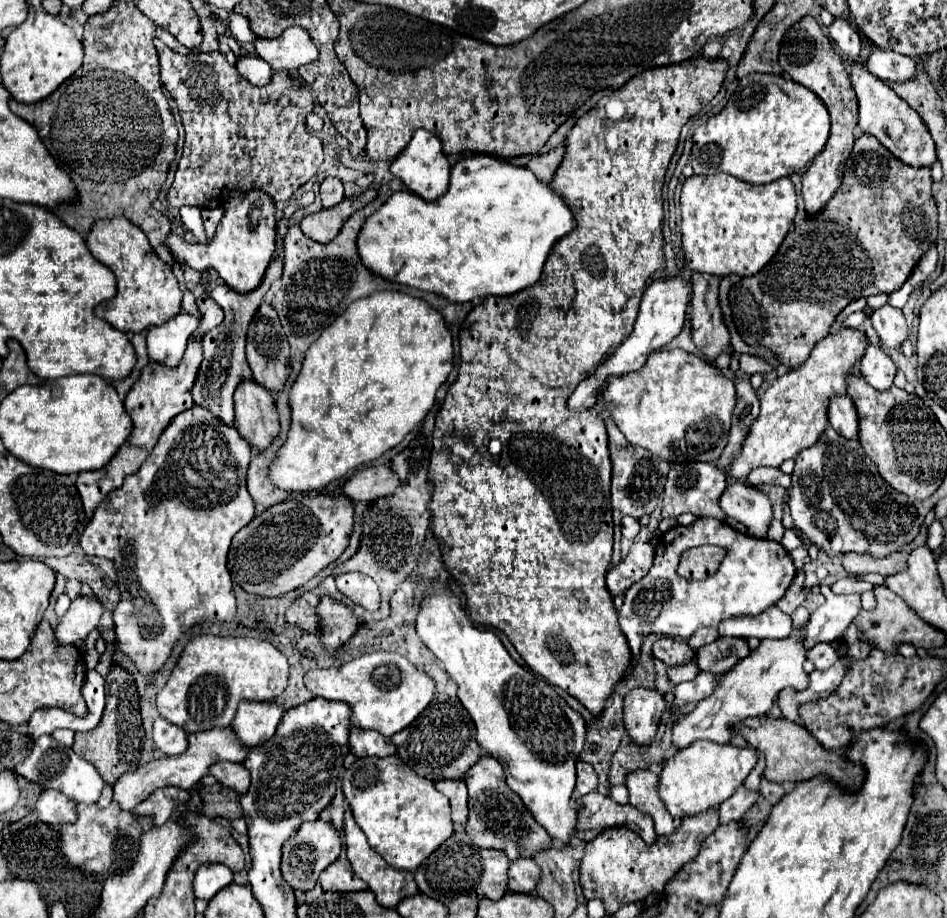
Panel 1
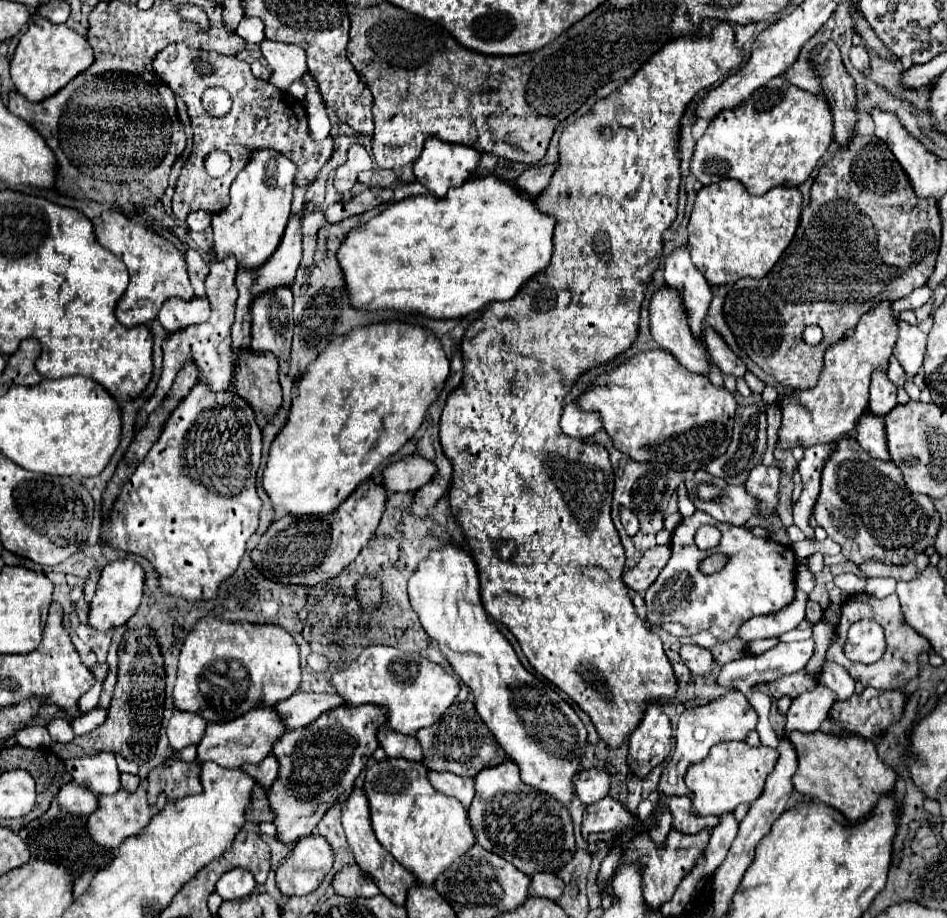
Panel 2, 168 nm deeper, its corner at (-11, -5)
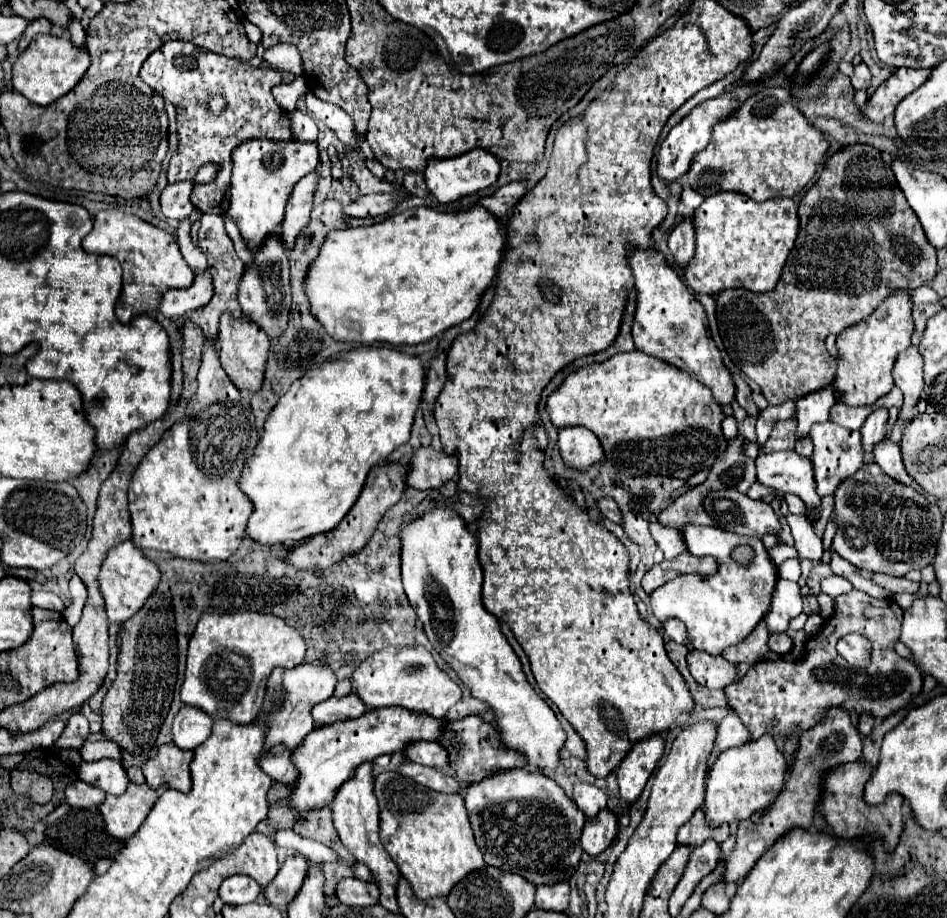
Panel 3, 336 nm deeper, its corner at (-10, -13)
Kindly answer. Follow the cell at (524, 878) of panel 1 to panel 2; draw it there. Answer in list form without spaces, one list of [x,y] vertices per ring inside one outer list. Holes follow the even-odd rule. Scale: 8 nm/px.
[[[535,873],[531,877],[531,885],[529,885],[529,895],[531,897],[545,897],[551,901],[557,901],[557,897],[561,897],[565,889],[565,883],[559,875],[553,873]]]

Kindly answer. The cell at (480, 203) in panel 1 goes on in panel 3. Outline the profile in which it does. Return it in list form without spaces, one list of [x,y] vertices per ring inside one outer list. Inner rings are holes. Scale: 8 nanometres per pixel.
[[[480,205],[460,207],[454,213],[440,213],[430,207],[414,207],[368,227],[336,229],[328,233],[320,257],[312,263],[304,281],[314,317],[336,341],[348,343],[424,343],[446,329],[470,319],[478,309],[482,295],[496,279],[508,231],[492,213]]]

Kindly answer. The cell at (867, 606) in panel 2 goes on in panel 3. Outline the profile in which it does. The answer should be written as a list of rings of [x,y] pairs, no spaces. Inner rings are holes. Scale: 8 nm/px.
[[[852,589],[846,595],[836,597],[834,615],[830,619],[826,619],[820,633],[806,643],[806,655],[802,661],[796,661],[796,663],[768,661],[768,659],[758,661],[756,665],[752,665],[748,669],[748,673],[744,675],[742,681],[732,683],[724,689],[724,695],[728,697],[728,705],[734,707],[738,717],[750,729],[752,739],[760,739],[766,731],[772,731],[772,735],[784,735],[784,737],[788,733],[792,733],[796,727],[806,731],[806,729],[814,727],[818,721],[822,721],[826,709],[830,709],[830,707],[844,707],[846,711],[858,713],[858,715],[872,713],[872,715],[876,715],[876,719],[884,719],[884,717],[896,713],[898,709],[910,705],[912,699],[922,689],[922,673],[916,669],[916,665],[912,661],[900,657],[894,649],[894,645],[900,641],[900,621],[902,621],[902,609],[892,599],[876,601],[874,597]],[[846,633],[862,633],[862,635],[868,635],[868,639],[872,641],[872,663],[864,671],[846,667],[846,661],[836,651],[838,639]],[[856,673],[866,675],[866,681],[862,685],[858,685],[854,681]]]

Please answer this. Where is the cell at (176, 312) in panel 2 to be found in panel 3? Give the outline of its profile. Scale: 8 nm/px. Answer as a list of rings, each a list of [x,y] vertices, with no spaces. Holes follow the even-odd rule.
[[[206,271],[202,275],[196,275],[192,287],[166,291],[160,303],[160,313],[168,319],[178,319],[192,309],[200,309],[208,305],[208,301],[212,299],[212,293],[214,293],[212,279],[210,279],[210,273]]]

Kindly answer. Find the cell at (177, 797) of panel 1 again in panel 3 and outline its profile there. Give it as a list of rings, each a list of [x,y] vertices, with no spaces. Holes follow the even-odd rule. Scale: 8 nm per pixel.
[[[174,743],[162,745],[158,749],[158,755],[152,757],[142,769],[146,783],[152,789],[168,785],[170,789],[188,793],[192,789],[192,779],[190,779],[192,757],[194,757],[192,751],[182,751]]]

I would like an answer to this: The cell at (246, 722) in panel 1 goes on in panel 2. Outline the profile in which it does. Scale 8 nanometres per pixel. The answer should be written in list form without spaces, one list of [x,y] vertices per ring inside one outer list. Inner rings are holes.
[[[297,691],[289,699],[279,701],[275,705],[275,709],[277,709],[277,713],[281,713],[281,717],[285,717],[285,727],[289,731],[289,729],[305,727],[311,721],[315,721],[319,715],[323,715],[325,711],[331,711],[341,705],[345,705],[345,699],[339,693]]]

